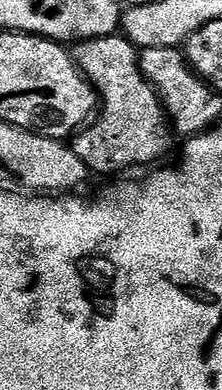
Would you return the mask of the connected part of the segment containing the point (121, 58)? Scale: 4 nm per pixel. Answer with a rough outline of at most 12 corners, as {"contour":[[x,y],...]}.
{"contour":[[137,46],[71,52],[99,98],[71,141],[94,174],[167,156],[171,125]]}

